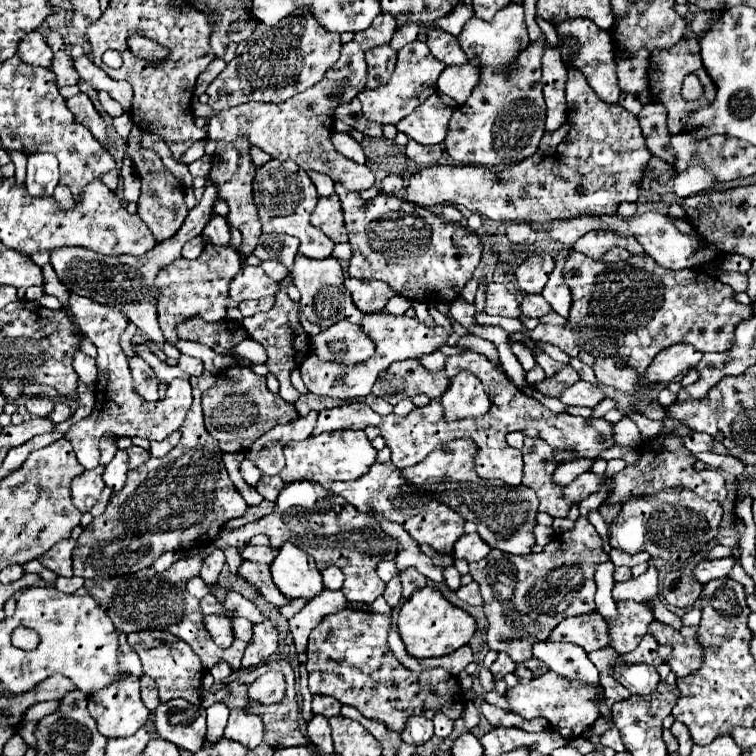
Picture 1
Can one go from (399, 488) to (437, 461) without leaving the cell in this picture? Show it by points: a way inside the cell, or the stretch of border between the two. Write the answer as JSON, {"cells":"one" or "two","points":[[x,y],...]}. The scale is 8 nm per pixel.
{"cells":"two","points":[[400,470],[400,474],[411,484],[411,487],[424,492],[432,500],[444,503],[447,507],[452,507],[453,511],[456,511],[466,521]]}

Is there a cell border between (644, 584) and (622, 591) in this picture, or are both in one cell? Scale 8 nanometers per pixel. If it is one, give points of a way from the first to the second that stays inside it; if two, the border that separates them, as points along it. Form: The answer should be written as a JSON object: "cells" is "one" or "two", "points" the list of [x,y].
{"cells":"one","points":[[633,589]]}

